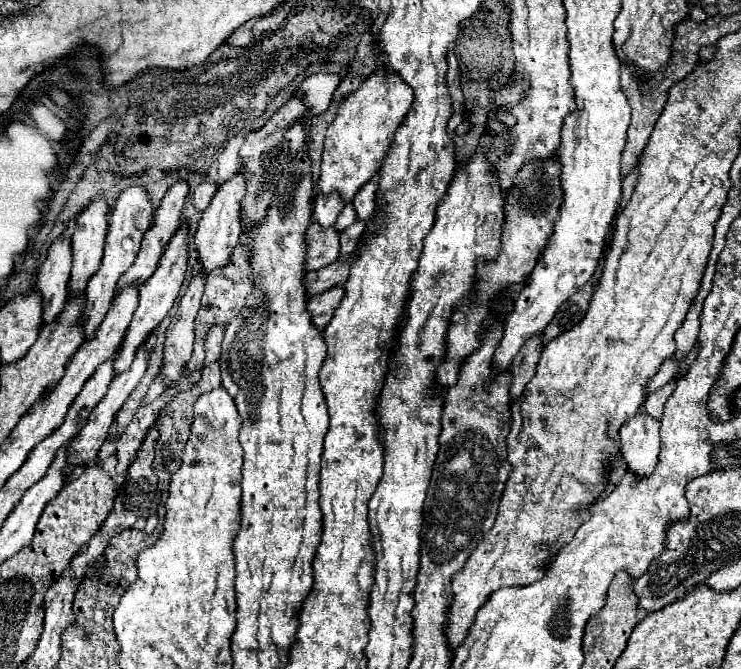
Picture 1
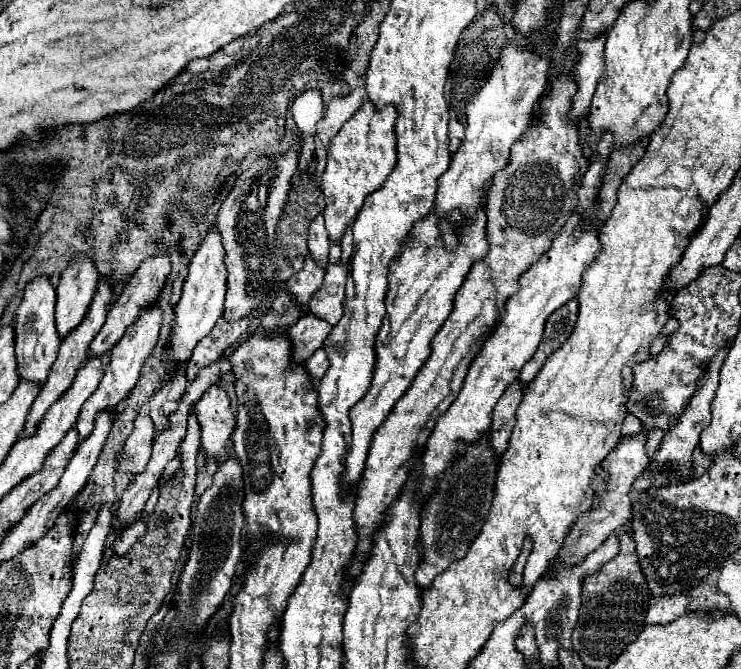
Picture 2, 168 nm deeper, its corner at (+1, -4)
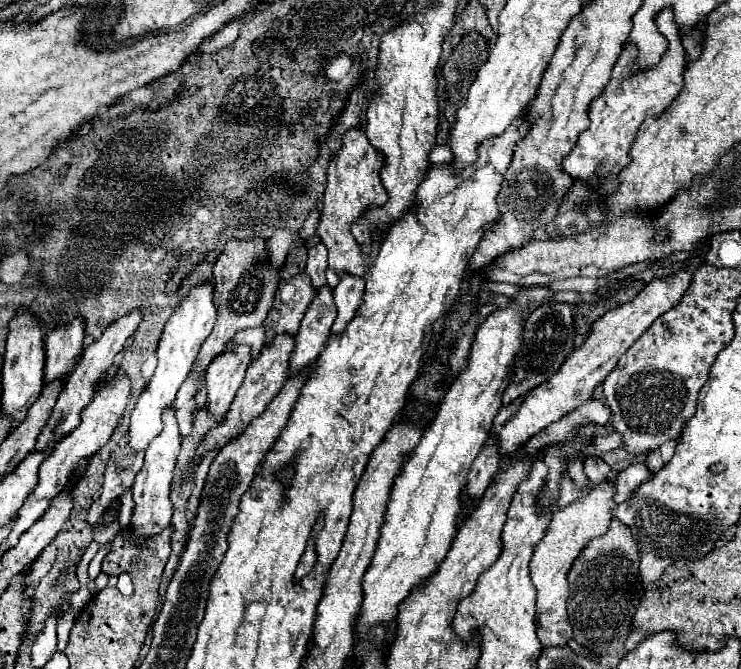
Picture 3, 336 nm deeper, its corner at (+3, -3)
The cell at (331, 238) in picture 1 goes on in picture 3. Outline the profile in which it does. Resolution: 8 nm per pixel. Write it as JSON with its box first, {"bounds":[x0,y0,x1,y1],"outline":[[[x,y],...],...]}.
{"bounds":[264,273,314,345],"outline":[[[300,273],[296,277],[280,279],[274,293],[274,305],[264,321],[266,341],[270,345],[276,335],[296,335],[298,325],[314,299],[314,289],[310,289],[310,279]]]}

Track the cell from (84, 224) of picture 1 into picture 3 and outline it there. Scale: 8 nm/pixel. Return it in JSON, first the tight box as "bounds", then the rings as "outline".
{"bounds":[44,319,84,385],"outline":[[[74,319],[62,329],[52,329],[44,339],[46,363],[44,363],[44,385],[60,379],[66,381],[74,371],[82,349],[84,349],[84,321]]]}

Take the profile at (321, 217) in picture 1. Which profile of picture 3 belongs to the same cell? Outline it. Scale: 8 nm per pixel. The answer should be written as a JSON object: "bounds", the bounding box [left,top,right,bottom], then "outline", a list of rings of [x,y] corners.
{"bounds":[306,243,328,293],"outline":[[[318,243],[316,247],[308,249],[308,263],[306,263],[306,275],[310,277],[310,283],[314,291],[318,293],[326,285],[326,269],[328,269],[328,259],[326,259],[326,247]]]}

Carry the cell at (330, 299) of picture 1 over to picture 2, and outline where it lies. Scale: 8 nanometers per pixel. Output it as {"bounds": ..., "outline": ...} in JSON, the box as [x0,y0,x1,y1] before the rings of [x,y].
{"bounds":[288,312,330,362],"outline":[[[306,312],[296,324],[292,324],[292,328],[288,328],[288,336],[292,340],[294,360],[296,362],[308,360],[322,346],[324,338],[328,336],[328,330],[330,330],[328,322],[310,312]]]}

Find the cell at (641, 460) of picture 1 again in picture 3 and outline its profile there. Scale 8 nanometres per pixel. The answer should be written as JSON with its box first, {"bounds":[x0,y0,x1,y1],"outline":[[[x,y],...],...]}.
{"bounds":[529,481,616,645],"outline":[[[602,481],[590,489],[586,497],[568,505],[566,509],[558,511],[550,521],[550,527],[542,541],[538,543],[532,561],[529,564],[530,579],[536,587],[536,633],[542,645],[566,645],[572,639],[572,625],[568,623],[566,613],[566,599],[568,599],[568,579],[566,573],[574,563],[574,557],[582,551],[582,547],[606,533],[612,521],[612,509],[616,503],[612,501],[614,487],[608,481]]]}

